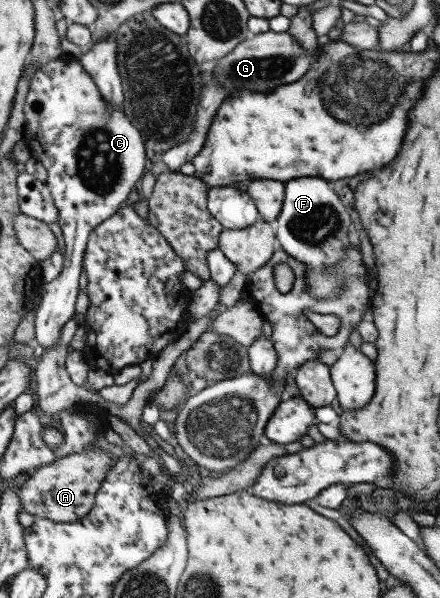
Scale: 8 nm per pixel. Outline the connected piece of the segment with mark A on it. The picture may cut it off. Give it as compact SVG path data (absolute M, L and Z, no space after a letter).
M91 447L90 451L72 453L56 458L52 463L38 466L17 489L21 511L58 523L82 518L94 505L94 496L100 482L116 459L106 452L102 448Z

